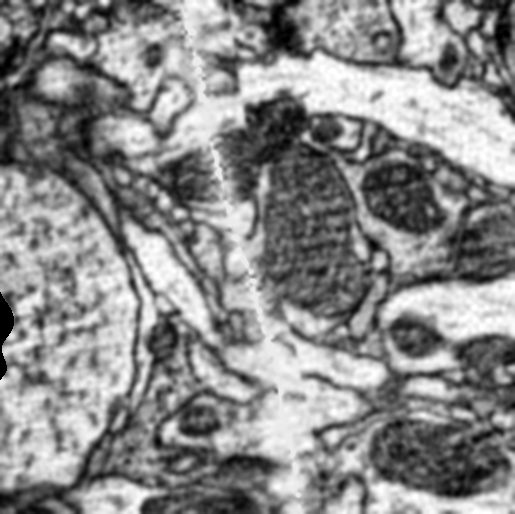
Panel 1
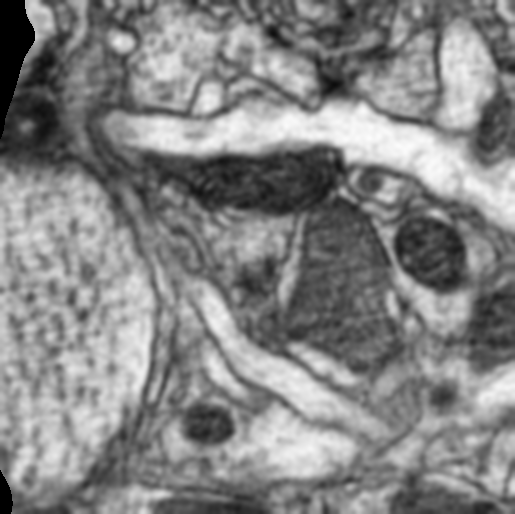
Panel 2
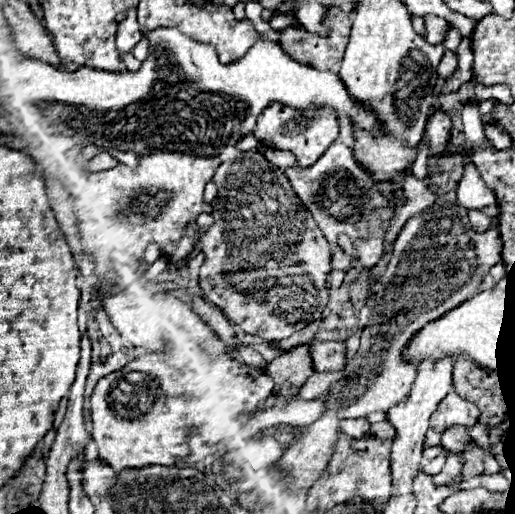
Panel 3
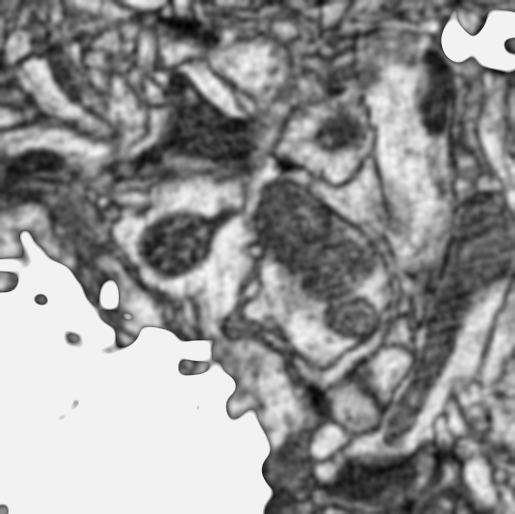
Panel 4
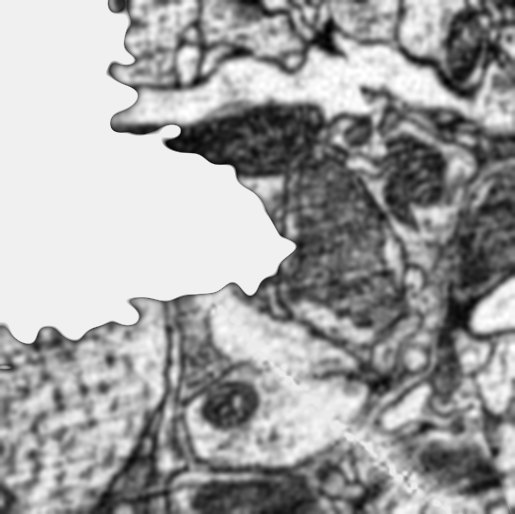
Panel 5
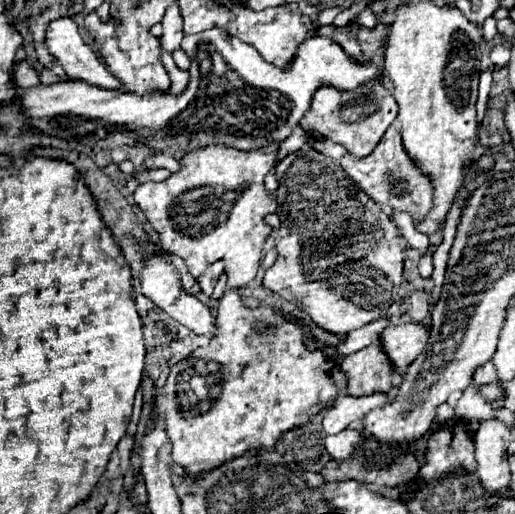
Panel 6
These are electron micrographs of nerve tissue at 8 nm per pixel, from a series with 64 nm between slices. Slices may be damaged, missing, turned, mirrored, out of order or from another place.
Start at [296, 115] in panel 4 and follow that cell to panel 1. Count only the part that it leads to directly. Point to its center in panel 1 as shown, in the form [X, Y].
[339, 132]

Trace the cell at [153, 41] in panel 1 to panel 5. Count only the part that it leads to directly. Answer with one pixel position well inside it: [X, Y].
[140, 47]

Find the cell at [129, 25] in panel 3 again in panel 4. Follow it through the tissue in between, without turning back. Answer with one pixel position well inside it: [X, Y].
[146, 44]

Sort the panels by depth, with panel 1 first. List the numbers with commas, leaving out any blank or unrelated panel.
1, 2, 5, 3, 6, 4

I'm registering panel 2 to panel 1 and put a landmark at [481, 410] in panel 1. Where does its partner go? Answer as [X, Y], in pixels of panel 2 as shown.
[497, 475]

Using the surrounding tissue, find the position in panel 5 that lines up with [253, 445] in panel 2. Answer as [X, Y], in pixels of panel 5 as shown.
[278, 419]

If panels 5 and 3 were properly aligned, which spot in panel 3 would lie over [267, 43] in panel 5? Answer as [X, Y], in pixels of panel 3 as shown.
[206, 30]

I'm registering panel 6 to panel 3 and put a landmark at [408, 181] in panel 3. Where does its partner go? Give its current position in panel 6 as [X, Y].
[464, 158]

